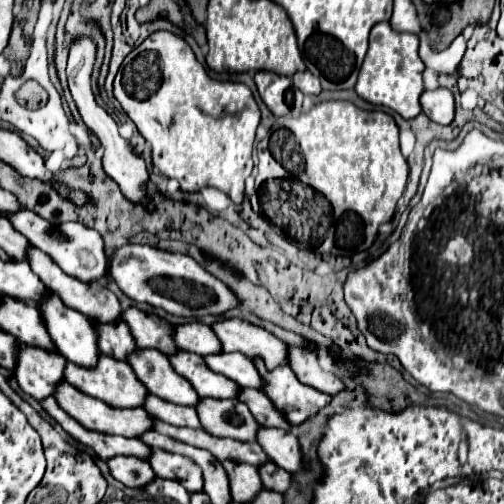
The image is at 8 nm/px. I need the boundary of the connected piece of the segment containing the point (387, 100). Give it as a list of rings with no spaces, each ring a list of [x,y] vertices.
[[[379,23],[371,29],[369,49],[359,71],[355,91],[361,99],[397,111],[403,119],[413,119],[421,113],[419,95],[423,93],[423,61],[417,55],[419,39],[413,33],[397,33],[389,23]]]

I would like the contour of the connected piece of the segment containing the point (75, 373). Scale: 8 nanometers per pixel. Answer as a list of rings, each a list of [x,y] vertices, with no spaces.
[[[99,355],[97,365],[87,369],[87,367],[79,367],[73,365],[71,361],[65,363],[65,381],[71,381],[71,385],[75,385],[77,389],[83,389],[83,393],[91,395],[91,397],[99,397],[99,401],[107,403],[107,405],[115,405],[115,407],[135,407],[143,403],[143,397],[147,395],[147,389],[143,389],[143,385],[139,385],[139,381],[135,381],[135,373],[131,373],[131,367],[125,361],[107,357],[107,355]]]

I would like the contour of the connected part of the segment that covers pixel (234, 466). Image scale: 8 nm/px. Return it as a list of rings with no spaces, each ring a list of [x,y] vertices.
[[[223,461],[221,465],[229,477],[231,499],[251,503],[251,497],[255,497],[255,493],[259,493],[259,489],[263,489],[257,469],[253,465],[237,463],[237,461]]]

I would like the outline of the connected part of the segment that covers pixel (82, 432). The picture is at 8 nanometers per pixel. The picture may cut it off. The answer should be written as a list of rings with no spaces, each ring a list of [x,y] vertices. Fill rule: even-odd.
[[[45,397],[39,403],[63,427],[65,433],[69,433],[75,441],[91,447],[101,459],[115,457],[115,455],[133,455],[139,459],[147,459],[147,453],[151,451],[139,439],[129,439],[129,437],[119,437],[119,435],[109,435],[109,433],[95,433],[91,429],[83,429],[83,425],[79,425],[77,421],[71,421],[71,417],[67,417],[67,413],[63,413],[59,405],[55,405],[53,397]]]

